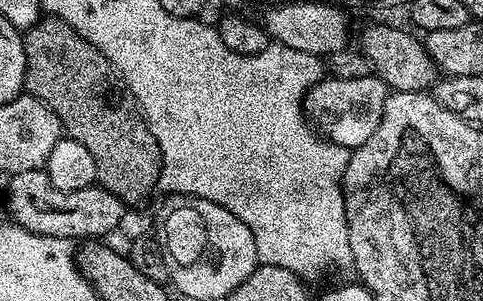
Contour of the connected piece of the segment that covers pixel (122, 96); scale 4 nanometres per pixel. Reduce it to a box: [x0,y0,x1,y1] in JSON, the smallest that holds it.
[22,17,161,205]

